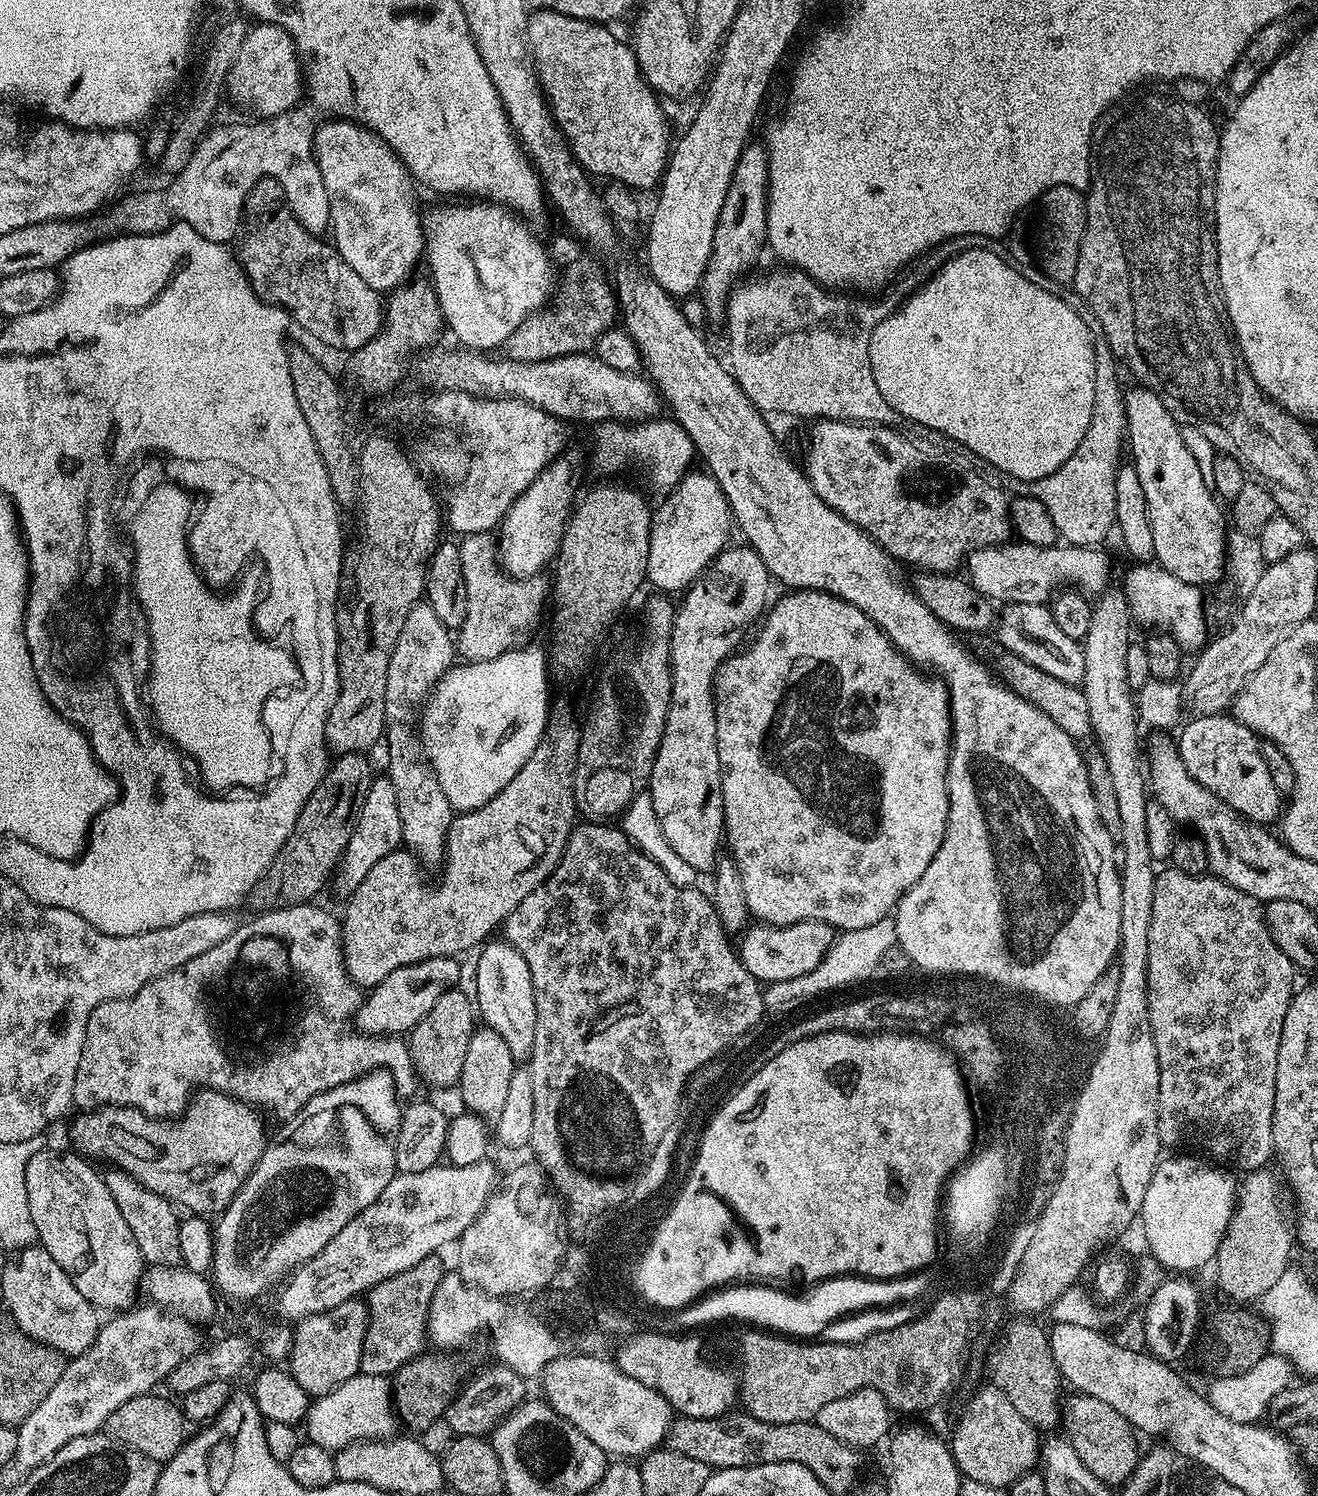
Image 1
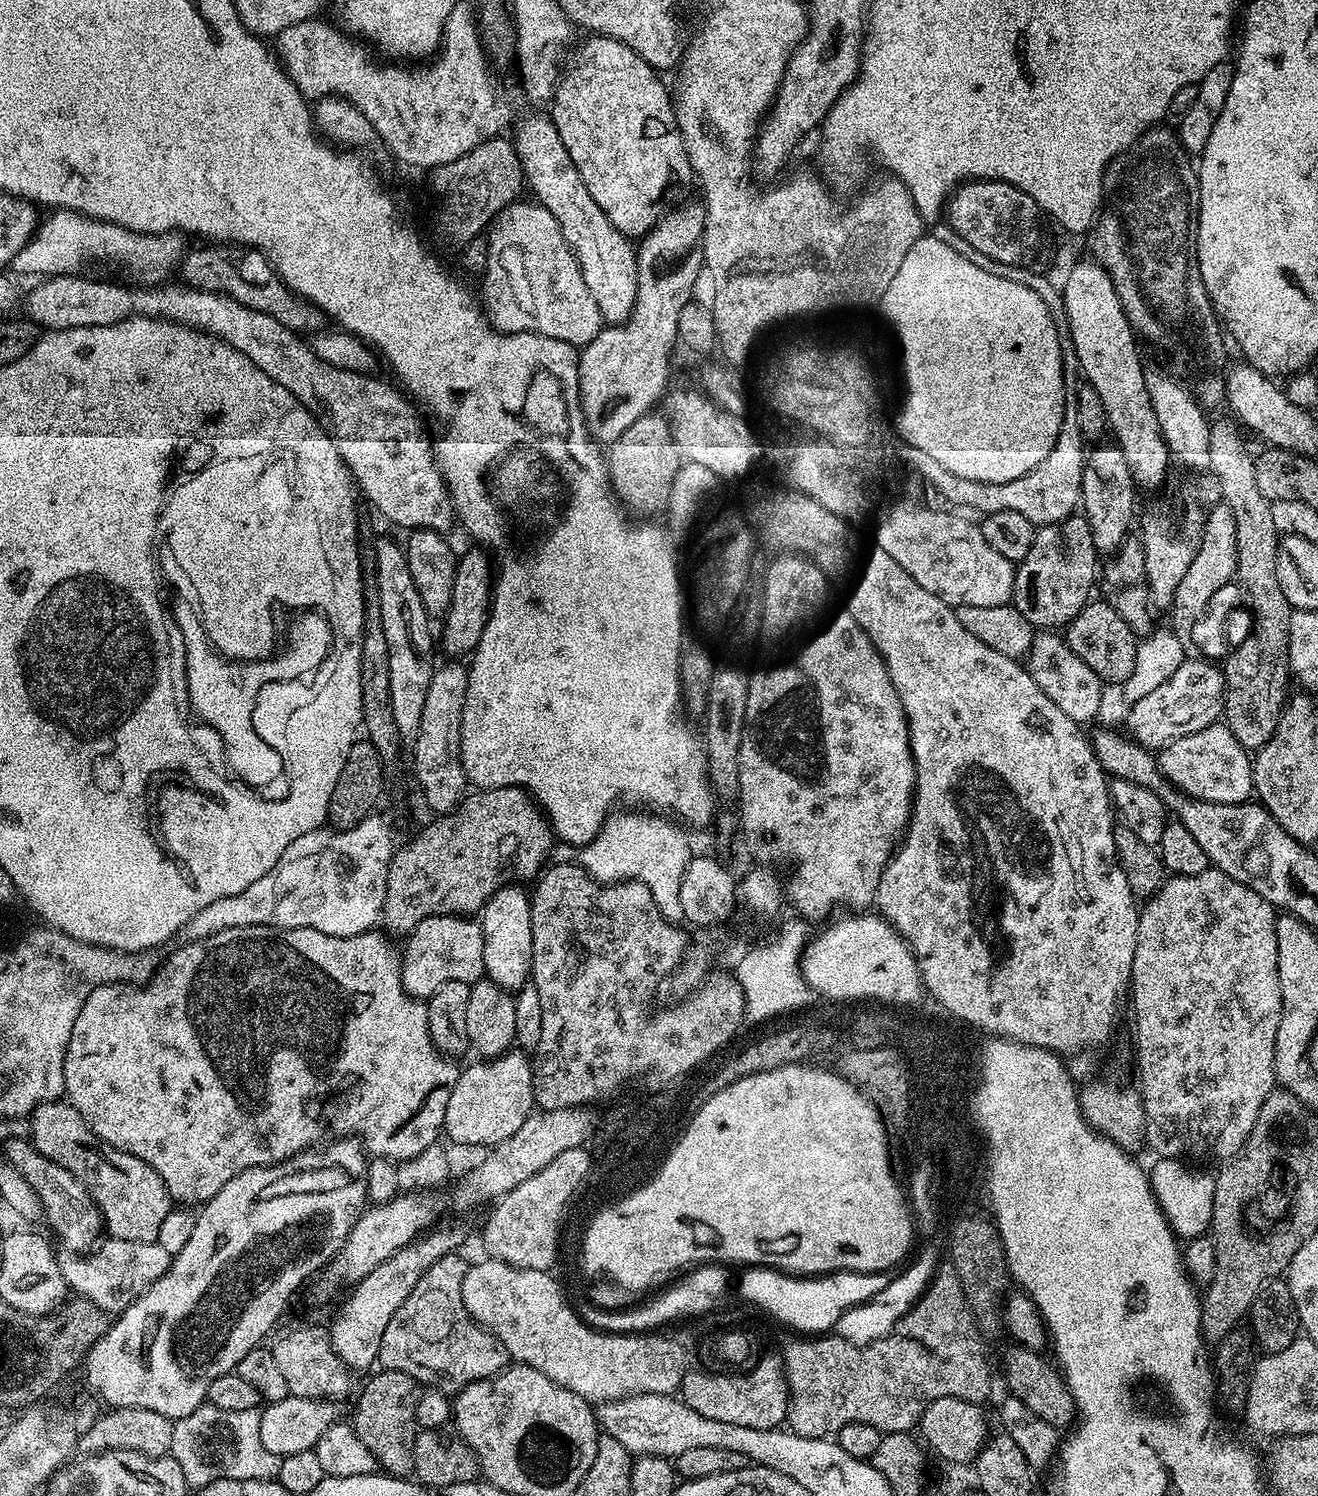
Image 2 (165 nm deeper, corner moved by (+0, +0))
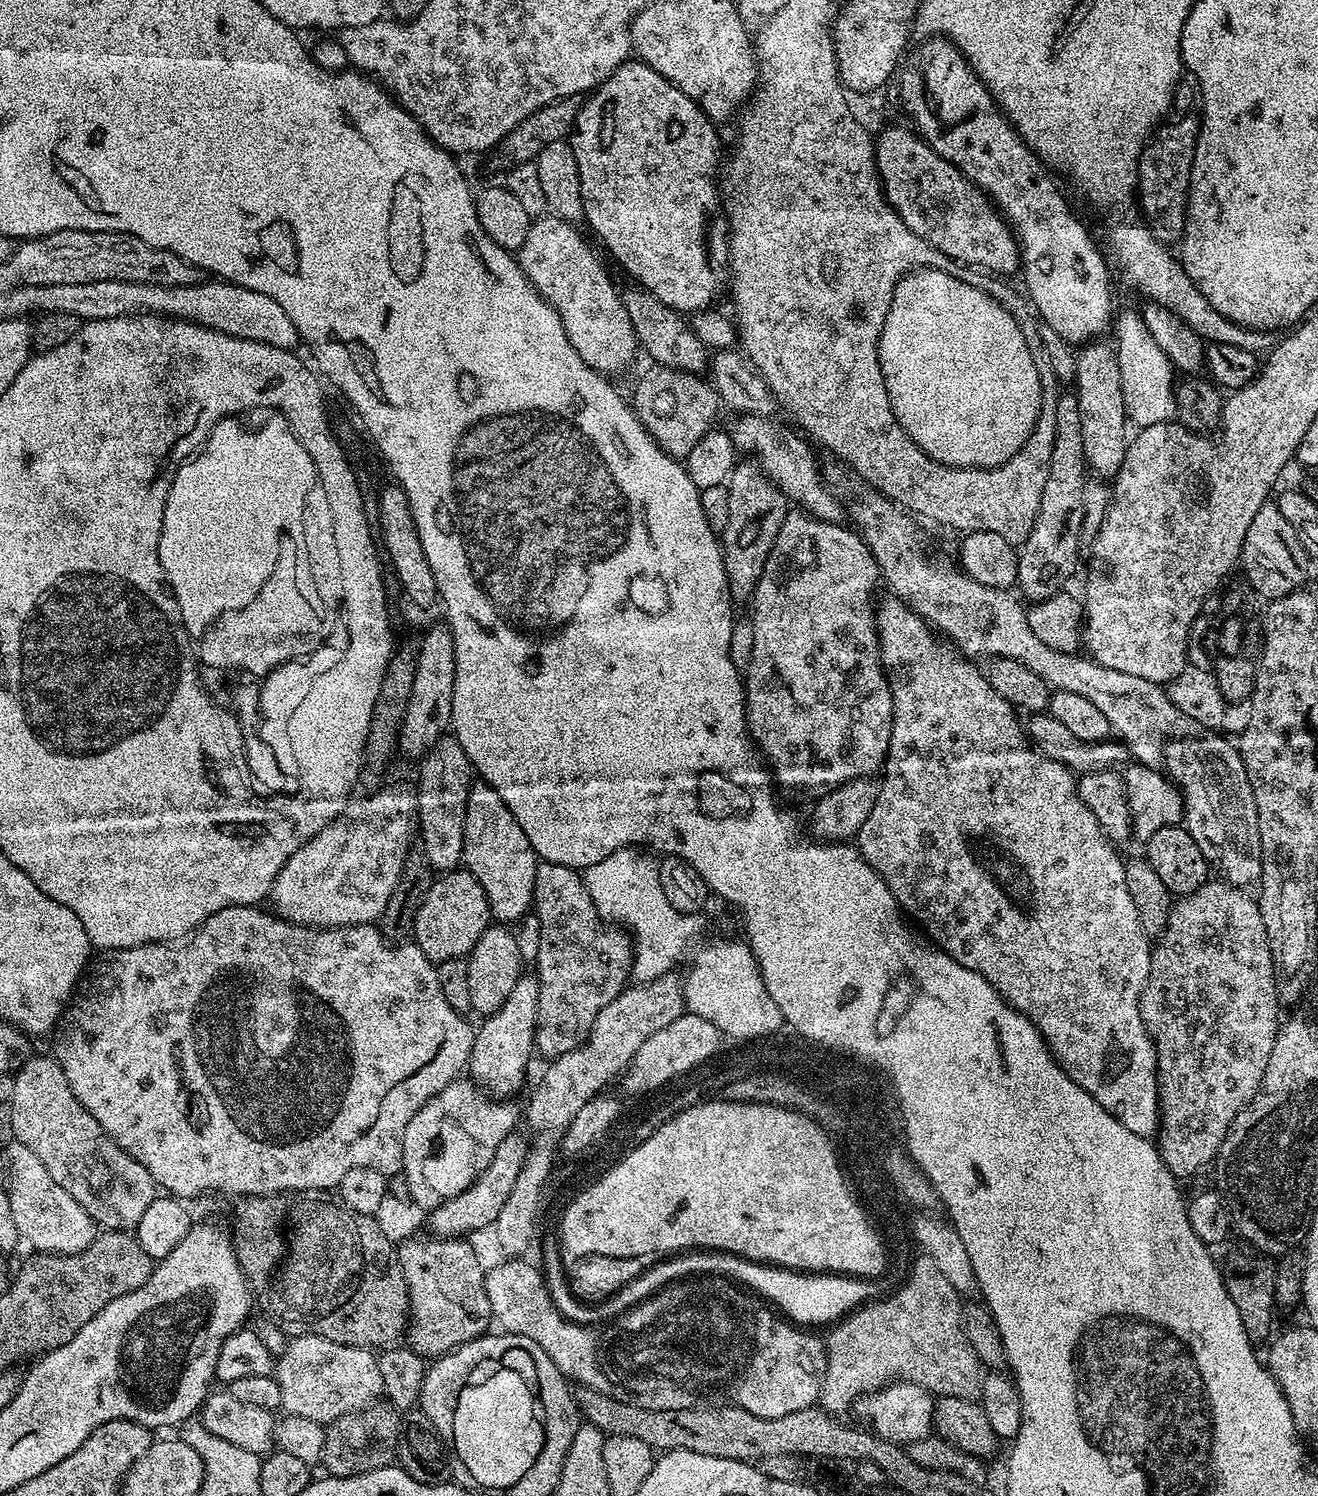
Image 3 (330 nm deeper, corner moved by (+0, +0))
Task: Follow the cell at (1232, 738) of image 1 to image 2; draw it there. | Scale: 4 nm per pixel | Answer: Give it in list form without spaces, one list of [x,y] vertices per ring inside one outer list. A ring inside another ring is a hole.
[[[1217,722],[1197,733],[1186,734],[1159,749],[1160,773],[1174,788],[1195,800],[1219,804],[1243,804],[1253,795],[1252,760],[1223,722]]]

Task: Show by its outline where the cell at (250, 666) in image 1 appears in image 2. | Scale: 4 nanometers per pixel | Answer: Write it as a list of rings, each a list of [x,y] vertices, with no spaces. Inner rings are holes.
[[[182,598],[177,599],[174,604],[174,613],[177,624],[181,628],[180,639],[187,640],[186,645],[186,666],[188,667],[188,704],[193,708],[214,731],[220,735],[220,740],[224,743],[224,752],[228,755],[228,764],[236,771],[235,779],[243,782],[253,790],[264,790],[267,784],[275,782],[279,776],[285,775],[284,756],[268,740],[263,740],[261,729],[255,728],[251,714],[254,711],[255,700],[258,692],[266,683],[274,683],[276,680],[299,677],[307,671],[313,671],[324,664],[324,659],[328,657],[330,647],[328,647],[328,627],[317,624],[314,618],[304,620],[295,628],[294,633],[286,635],[289,643],[288,649],[284,653],[273,655],[271,658],[262,660],[249,660],[247,662],[237,662],[232,658],[225,658],[220,655],[212,646],[207,632],[204,631],[204,621],[200,618],[197,610],[184,605]]]

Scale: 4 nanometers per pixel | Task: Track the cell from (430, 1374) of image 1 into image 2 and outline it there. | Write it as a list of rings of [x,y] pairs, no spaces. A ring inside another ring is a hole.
[[[380,1370],[377,1373],[377,1376],[365,1382],[350,1423],[358,1438],[362,1438],[363,1445],[368,1447],[370,1454],[374,1454],[377,1465],[387,1475],[408,1478],[414,1473],[414,1442],[418,1431],[414,1406],[418,1385],[405,1372]]]

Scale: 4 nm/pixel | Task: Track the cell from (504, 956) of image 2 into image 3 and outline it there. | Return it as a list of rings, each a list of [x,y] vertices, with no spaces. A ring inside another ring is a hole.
[[[483,782],[473,783],[466,802],[463,867],[482,886],[488,899],[489,913],[497,921],[520,920],[533,907],[534,874],[538,857],[530,838],[526,838],[518,818],[510,814],[510,806],[498,798],[498,790]]]

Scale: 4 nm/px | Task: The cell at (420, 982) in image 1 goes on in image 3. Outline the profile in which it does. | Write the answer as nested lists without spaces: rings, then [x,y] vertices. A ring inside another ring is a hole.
[[[453,870],[437,875],[414,918],[414,943],[433,962],[467,957],[474,950],[478,938],[490,927],[488,899],[474,874],[467,870]]]

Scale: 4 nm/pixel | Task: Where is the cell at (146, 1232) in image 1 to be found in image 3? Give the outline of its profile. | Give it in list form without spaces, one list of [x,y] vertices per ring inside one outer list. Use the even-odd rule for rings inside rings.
[[[33,1055],[24,1061],[14,1073],[16,1081],[12,1084],[12,1104],[10,1111],[13,1120],[13,1134],[15,1139],[26,1150],[31,1150],[35,1156],[42,1161],[42,1166],[46,1166],[46,1171],[78,1206],[90,1214],[90,1218],[96,1221],[97,1225],[104,1230],[115,1230],[117,1232],[128,1232],[138,1226],[138,1221],[142,1219],[142,1214],[154,1202],[158,1195],[158,1185],[155,1178],[126,1150],[122,1150],[98,1126],[94,1114],[74,1098],[74,1090],[70,1090],[70,1082],[66,1082],[66,1074],[62,1074],[62,1066],[51,1055]]]

